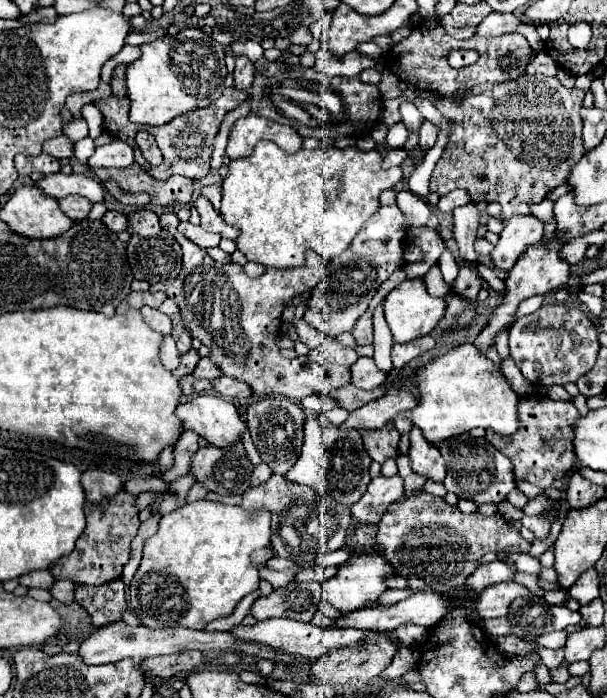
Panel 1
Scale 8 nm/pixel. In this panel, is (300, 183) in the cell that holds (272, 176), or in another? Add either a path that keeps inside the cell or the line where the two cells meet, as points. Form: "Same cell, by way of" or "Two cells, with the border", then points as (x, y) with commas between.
Same cell, by way of (284, 184)

